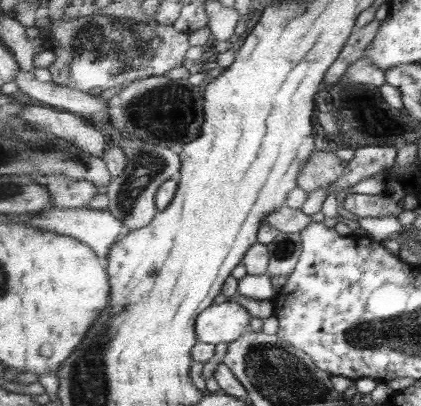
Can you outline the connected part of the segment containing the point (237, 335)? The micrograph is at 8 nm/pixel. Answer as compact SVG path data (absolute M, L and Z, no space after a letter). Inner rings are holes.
M227 300L214 304L198 316L196 331L200 341L208 344L236 342L250 330L250 312L240 304Z

